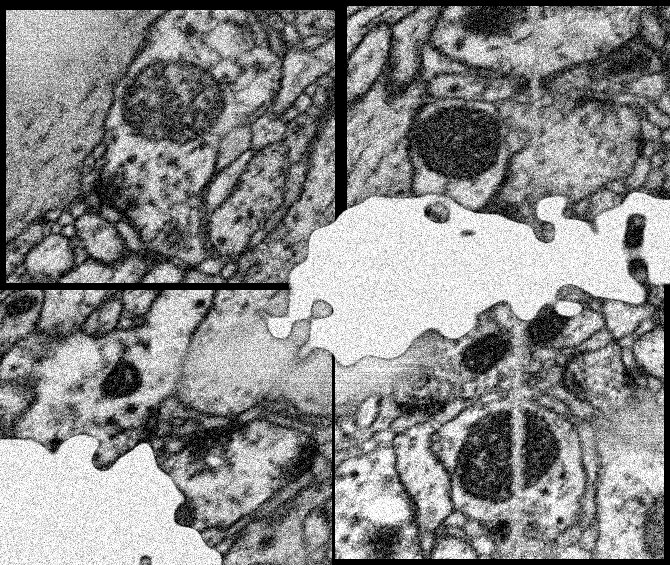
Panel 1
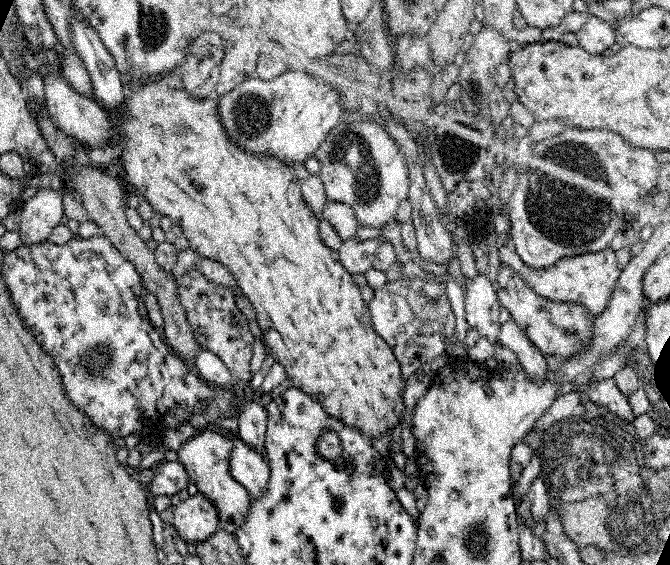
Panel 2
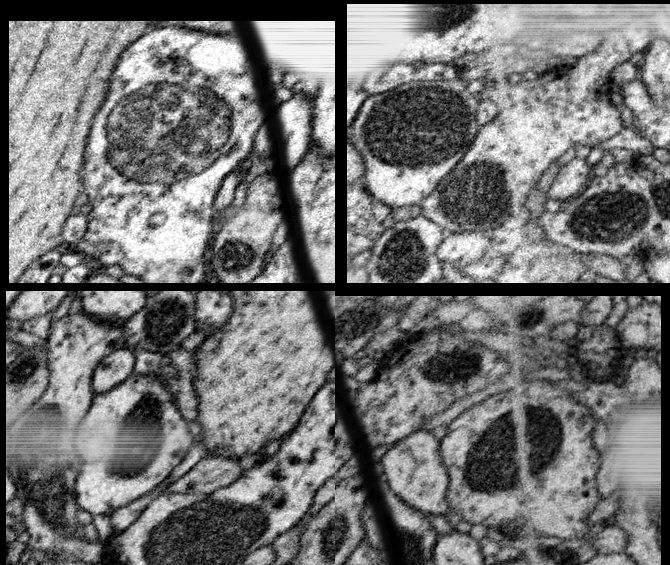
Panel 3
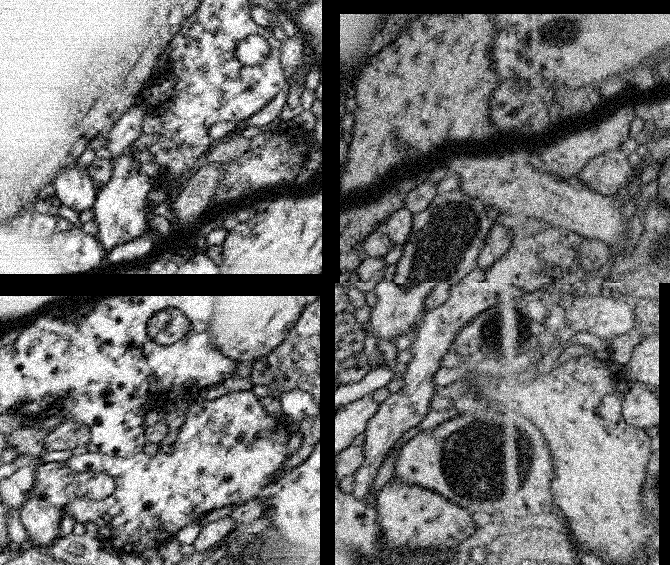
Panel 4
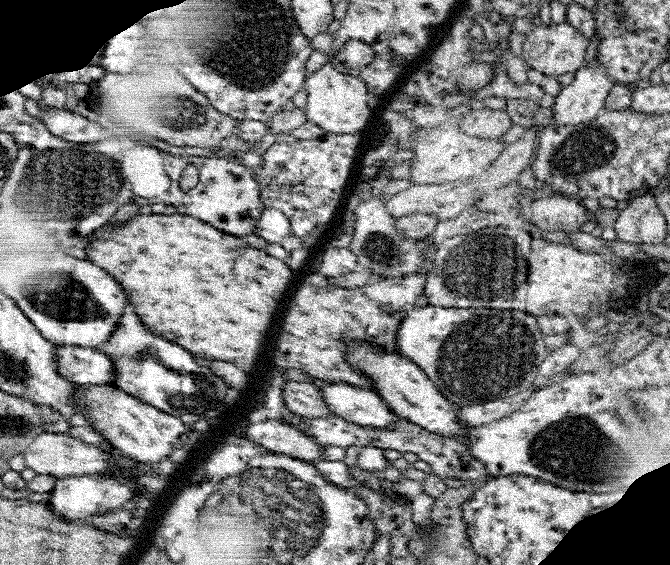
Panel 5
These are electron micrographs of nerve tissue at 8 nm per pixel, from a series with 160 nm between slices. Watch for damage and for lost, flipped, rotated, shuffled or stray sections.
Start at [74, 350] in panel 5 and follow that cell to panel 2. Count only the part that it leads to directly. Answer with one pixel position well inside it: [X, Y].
[247, 468]

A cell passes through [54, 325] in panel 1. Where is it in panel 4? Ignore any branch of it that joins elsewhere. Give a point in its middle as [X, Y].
[120, 211]

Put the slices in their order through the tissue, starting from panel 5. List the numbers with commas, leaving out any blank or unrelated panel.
5, 3, 1, 2, 4

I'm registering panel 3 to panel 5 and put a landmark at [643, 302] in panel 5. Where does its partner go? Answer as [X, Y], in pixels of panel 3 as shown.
[570, 72]

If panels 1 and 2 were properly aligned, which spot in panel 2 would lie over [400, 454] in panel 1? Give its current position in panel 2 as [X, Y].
[527, 286]

